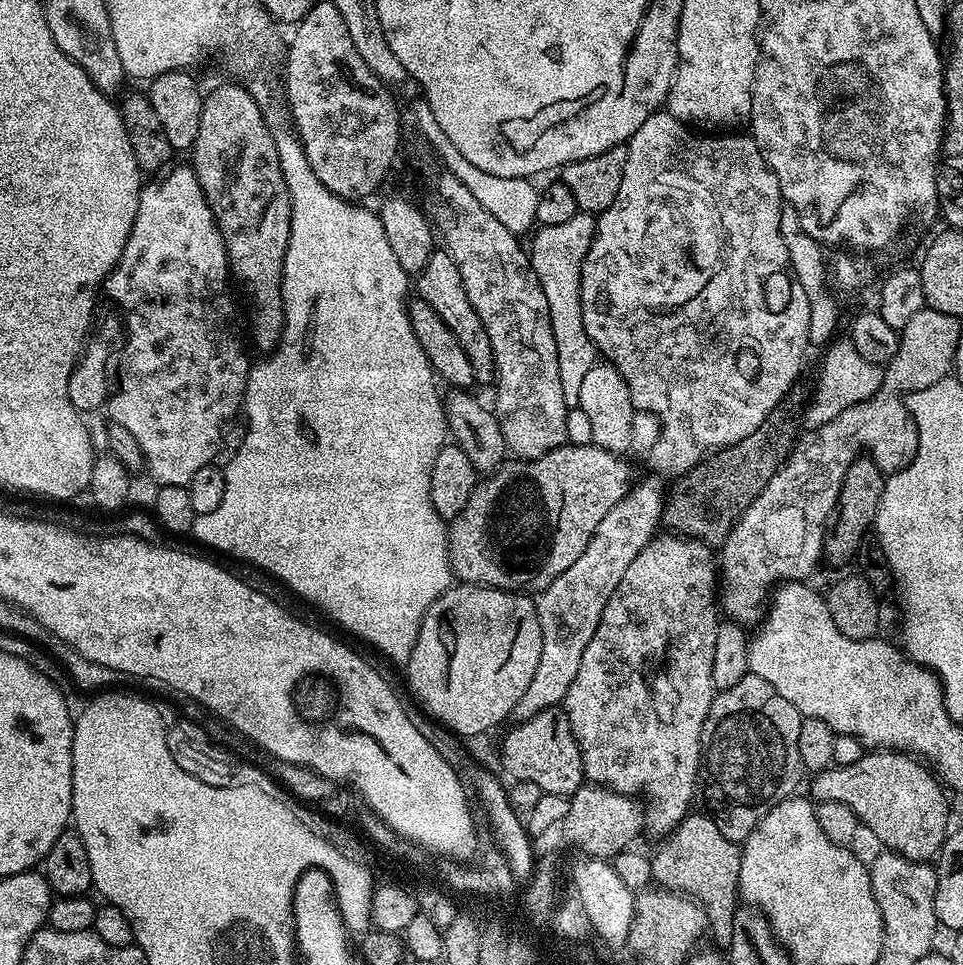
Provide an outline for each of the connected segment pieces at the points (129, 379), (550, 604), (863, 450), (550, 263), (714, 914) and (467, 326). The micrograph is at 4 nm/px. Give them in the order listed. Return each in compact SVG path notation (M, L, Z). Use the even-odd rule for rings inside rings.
M172 166L159 178L149 180L152 181L149 184L147 181L140 190L138 214L134 218L134 226L130 230L126 250L122 250L122 258L118 258L114 270L102 285L103 291L105 293L108 291L109 298L120 307L118 312L122 317L122 328L126 336L128 332L128 341L124 344L124 360L128 363L128 373L121 378L120 389L117 392L115 389L109 395L106 409L111 423L126 426L126 430L130 430L130 434L134 434L134 439L138 441L138 446L142 448L146 472L149 472L157 480L155 482L157 485L186 486L192 481L194 474L198 474L198 470L209 467L215 461L212 459L216 456L216 447L220 444L220 435L224 432L224 423L241 407L250 367L250 359L248 360L249 345L246 343L245 333L244 336L240 333L240 320L236 317L236 300L232 297L234 284L230 279L224 239L218 230L214 214L202 194L202 186L198 182L196 172L191 166L184 166L184 168Z
M648 476L645 480L637 479L632 487L598 522L598 530L590 538L582 558L570 566L550 586L535 597L536 613L542 630L542 658L538 658L538 670L534 670L534 678L530 678L530 686L526 686L526 694L518 698L518 706L514 706L512 716L517 721L529 720L546 708L563 705L566 694L570 690L570 682L578 675L578 666L582 666L582 654L586 646L590 646L590 638L594 638L594 630L598 630L602 610L606 610L606 602L610 594L622 582L622 574L638 558L638 554L657 535L664 514L666 492L664 484L656 476Z
M875 393L868 400L842 411L833 421L805 431L792 444L784 463L770 478L762 494L758 494L736 520L719 549L718 576L722 581L723 615L741 626L755 625L765 615L766 601L777 585L809 579L808 575L815 570L816 563L821 563L824 533L828 531L836 511L836 499L840 497L846 470L861 454L870 454L881 472L891 474L905 468L916 457L917 450L918 430L907 403L902 400L896 404L896 400L888 400L888 396Z
M577 211L563 225L539 227L532 246L528 248L529 260L535 276L546 296L551 330L555 348L558 350L559 378L562 381L563 397L569 407L578 406L578 395L583 378L597 363L598 353L592 339L585 332L581 310L581 264L596 237L597 217L593 213Z
M689 814L684 817L684 821L675 828L673 832L667 833L660 844L660 849L656 853L651 853L652 879L661 889L678 892L685 896L691 896L696 903L702 906L702 910L708 919L708 932L717 940L715 943L726 946L732 941L734 934L734 914L738 907L738 893L740 883L738 874L740 873L740 853L741 845L735 840L726 838L718 826L707 814Z
M443 250L433 251L432 256L414 280L414 288L418 291L419 299L424 300L434 310L438 310L438 318L454 330L454 338L462 342L462 350L470 358L470 366L474 366L477 381L491 381L496 367L494 366L494 350L490 350L490 338L486 338L486 326L482 326L482 318L470 306L470 298L466 298L466 286L462 286L462 274L458 274L458 266L448 257Z

